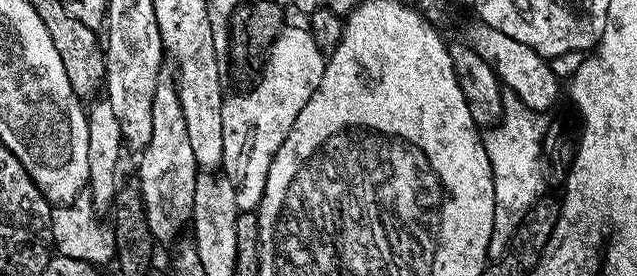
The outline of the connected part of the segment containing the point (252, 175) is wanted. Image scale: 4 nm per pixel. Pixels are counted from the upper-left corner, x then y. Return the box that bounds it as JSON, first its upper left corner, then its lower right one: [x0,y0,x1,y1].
[223,27,327,211]

